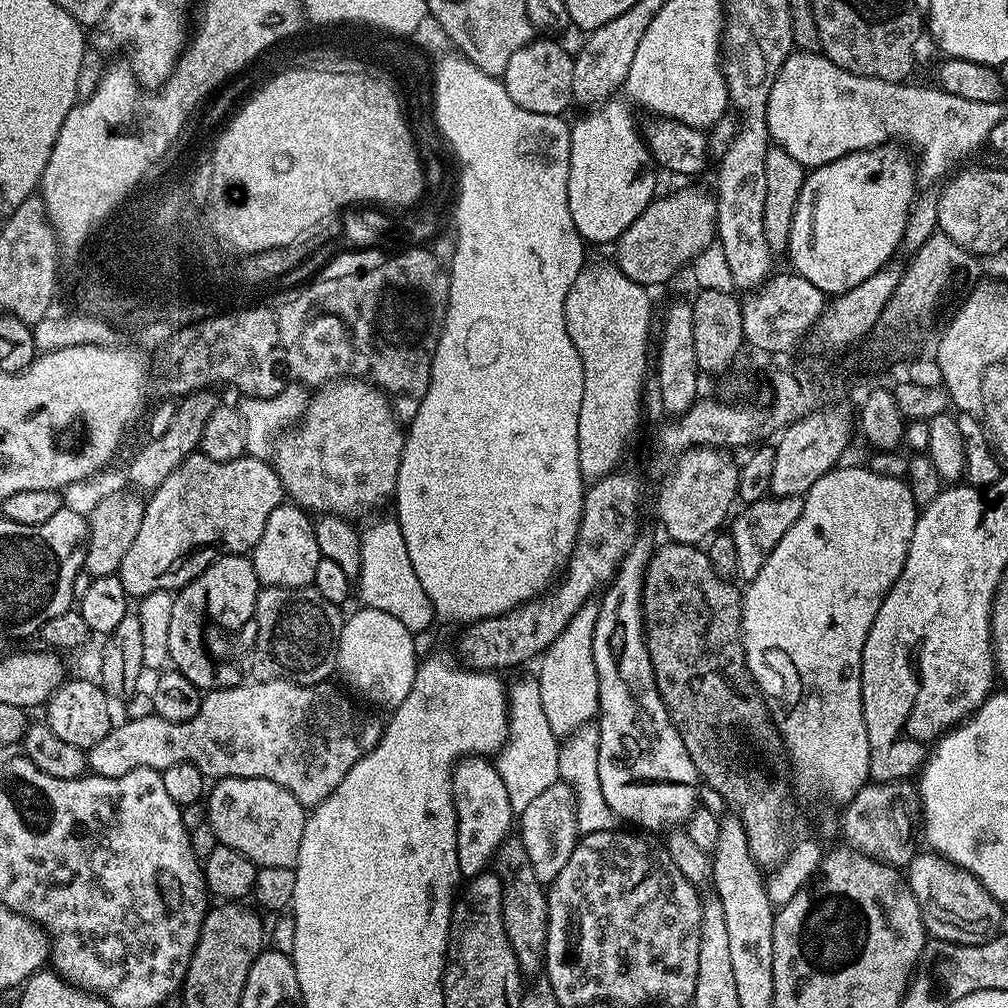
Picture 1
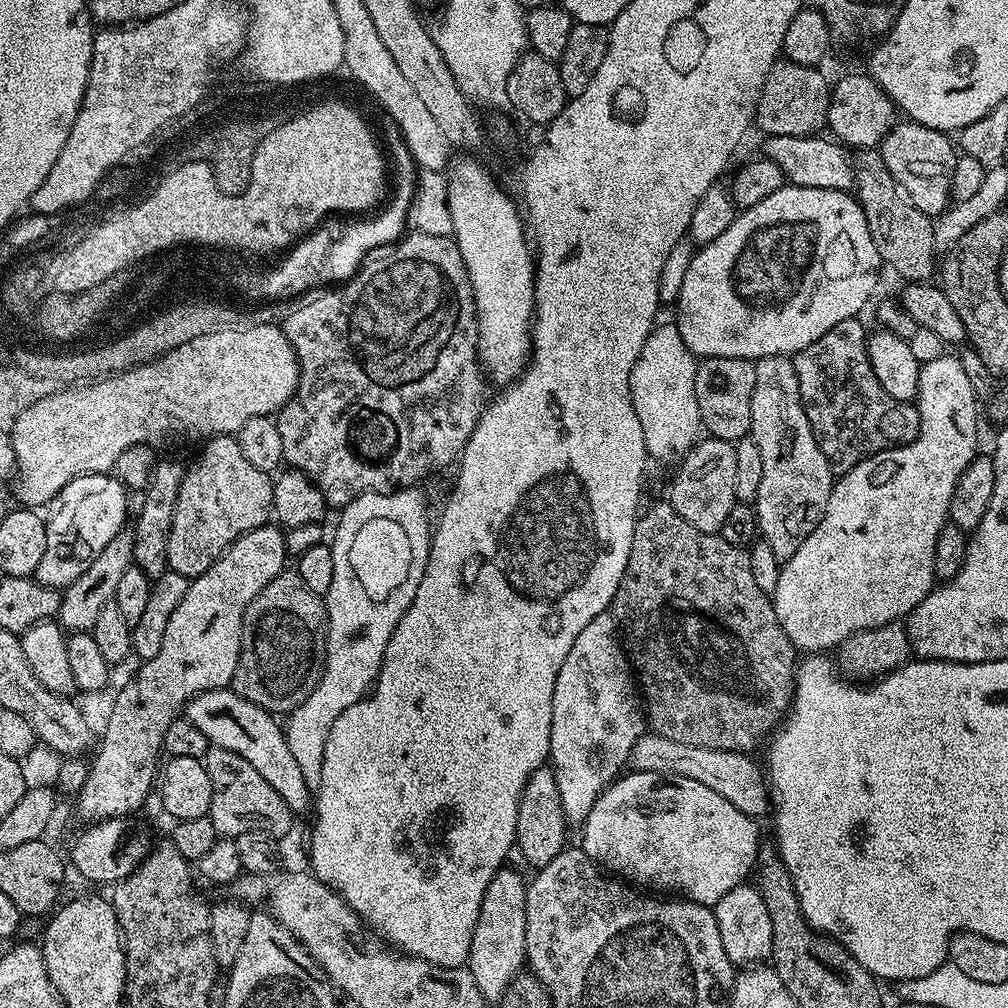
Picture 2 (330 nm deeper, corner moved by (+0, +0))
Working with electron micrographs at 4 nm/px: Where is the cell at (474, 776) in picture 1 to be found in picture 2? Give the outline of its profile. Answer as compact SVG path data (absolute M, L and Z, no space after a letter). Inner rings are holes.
M505 866L496 871L482 898L466 967L470 974L474 974L478 990L482 990L485 1000L489 1002L503 1000L508 987L512 985L516 976L521 975L525 967L527 893L526 880L523 880L511 866Z

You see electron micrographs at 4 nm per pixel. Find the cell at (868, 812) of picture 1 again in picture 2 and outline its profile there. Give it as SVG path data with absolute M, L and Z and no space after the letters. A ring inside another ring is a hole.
M645 732L634 744L627 765L631 771L691 778L721 795L747 816L760 818L767 808L769 811L770 790L761 765L759 768L750 759L747 753L690 746L653 732Z

